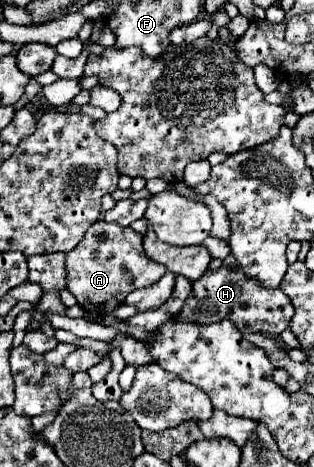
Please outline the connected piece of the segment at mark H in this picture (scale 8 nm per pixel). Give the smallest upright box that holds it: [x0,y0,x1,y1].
[177,255,293,337]

